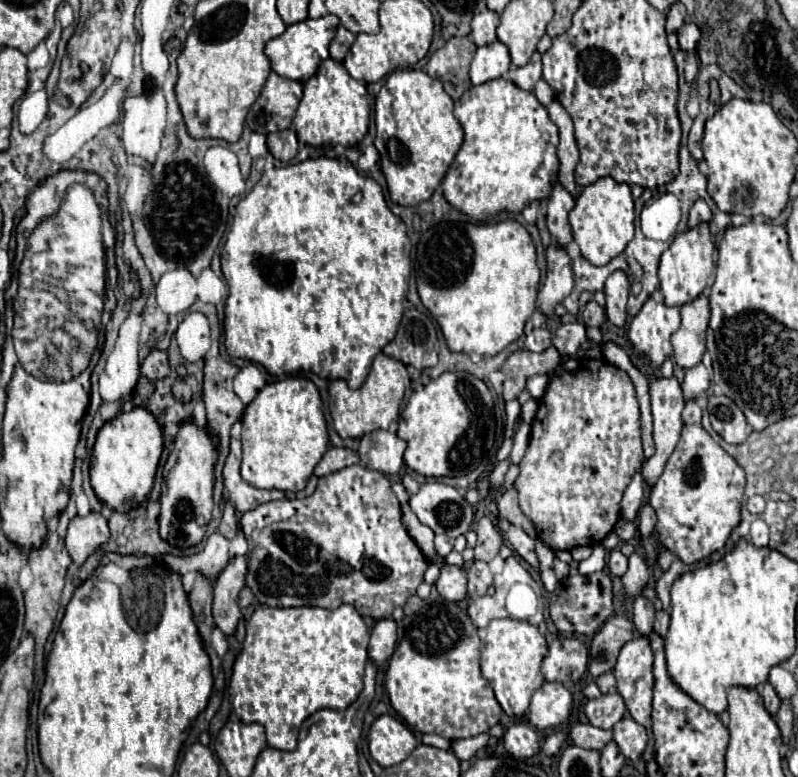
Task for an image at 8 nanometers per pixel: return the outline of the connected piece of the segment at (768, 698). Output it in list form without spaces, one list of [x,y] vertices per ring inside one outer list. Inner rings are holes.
[[[761,683],[761,685],[757,685],[757,691],[761,693],[761,697],[763,697],[763,701],[765,701],[765,709],[771,713],[771,717],[775,717],[775,713],[779,711],[779,705],[781,705],[781,699],[779,699],[779,695],[775,693],[775,689],[771,687],[771,683]]]

